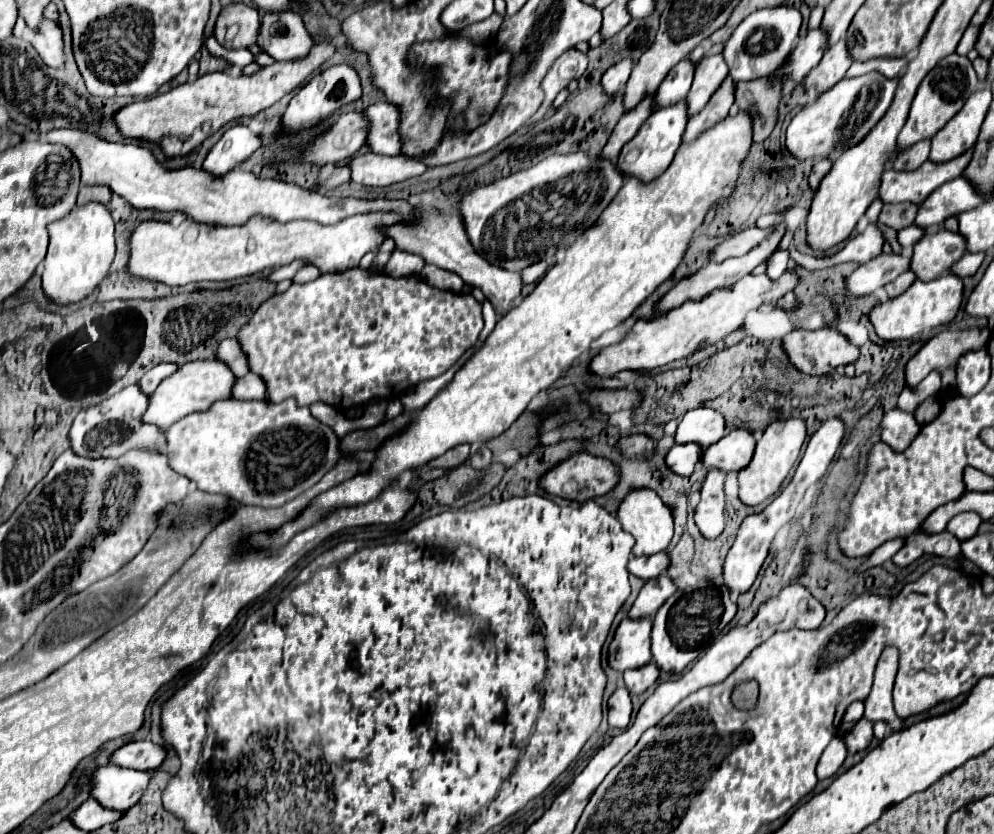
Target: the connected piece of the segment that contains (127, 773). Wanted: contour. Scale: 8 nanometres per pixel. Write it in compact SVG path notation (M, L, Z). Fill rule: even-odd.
M106 766L94 774L92 798L106 808L128 810L140 802L142 794L148 790L152 774L140 770L128 770L118 766Z

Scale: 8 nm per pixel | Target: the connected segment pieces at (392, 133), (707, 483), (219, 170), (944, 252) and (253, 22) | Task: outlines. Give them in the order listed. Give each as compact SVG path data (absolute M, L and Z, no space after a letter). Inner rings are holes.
M376 102L362 110L368 120L368 136L366 146L372 154L394 156L400 152L398 140L398 110L388 102Z
M710 470L702 484L702 498L696 506L694 522L704 538L718 538L724 528L724 480L724 472Z
M242 124L232 126L210 148L204 160L204 170L212 174L226 174L232 168L240 166L260 146L262 146L260 138L248 126Z
M938 230L930 234L926 232L914 246L910 270L918 276L918 280L930 282L948 272L950 266L962 256L964 240L960 234L954 234L950 230Z
M230 4L222 8L214 38L226 46L226 48L248 48L254 44L254 36L258 34L258 10L248 4ZM230 28L236 28L236 32L228 32Z

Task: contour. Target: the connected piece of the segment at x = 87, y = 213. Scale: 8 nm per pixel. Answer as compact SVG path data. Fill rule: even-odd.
M102 204L76 206L70 216L56 220L48 228L50 246L42 270L42 290L58 306L68 306L88 298L106 278L114 260L114 220Z

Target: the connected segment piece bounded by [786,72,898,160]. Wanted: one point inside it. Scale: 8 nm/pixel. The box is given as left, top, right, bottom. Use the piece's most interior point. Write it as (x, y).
(840, 118)

